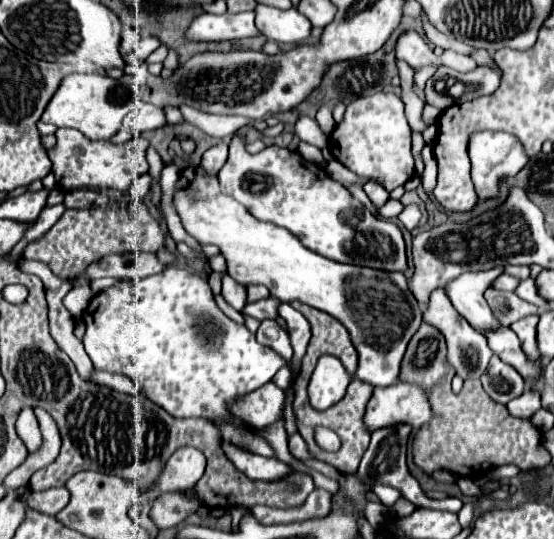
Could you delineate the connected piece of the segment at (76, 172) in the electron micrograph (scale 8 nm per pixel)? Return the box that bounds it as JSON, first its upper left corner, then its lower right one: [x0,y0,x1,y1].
[51,129,149,191]

